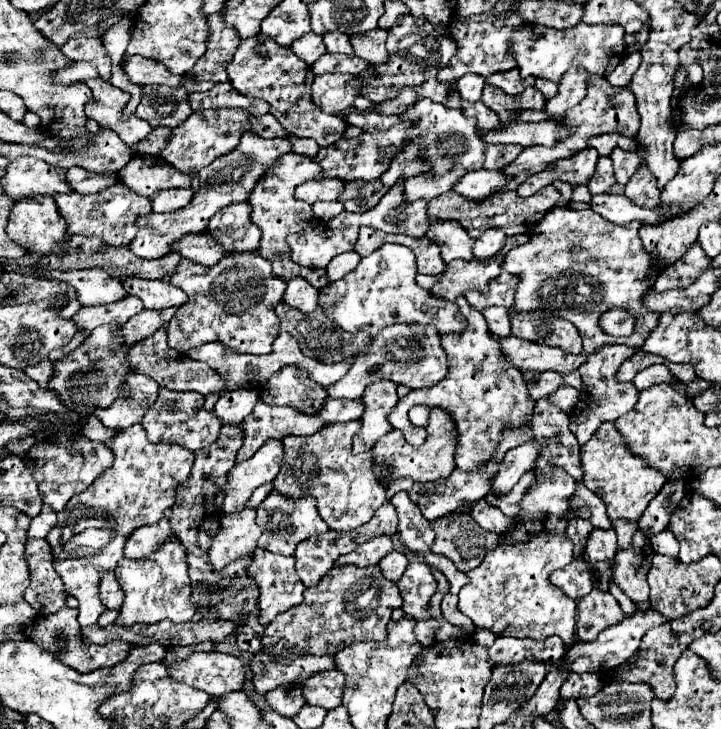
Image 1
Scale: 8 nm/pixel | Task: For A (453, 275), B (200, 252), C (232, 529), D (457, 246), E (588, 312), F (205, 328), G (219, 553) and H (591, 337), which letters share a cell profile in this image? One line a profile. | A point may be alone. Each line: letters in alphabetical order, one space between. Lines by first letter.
A
B
C G
D
E H
F

